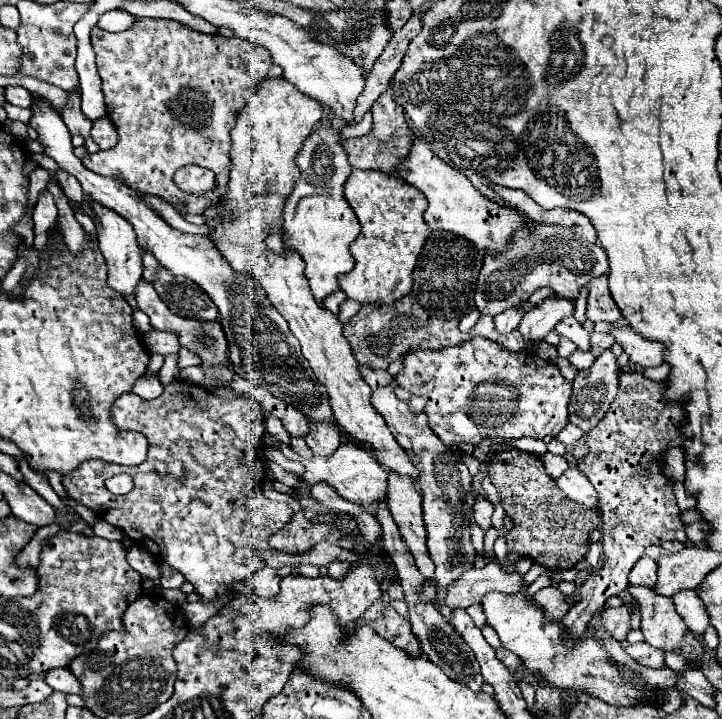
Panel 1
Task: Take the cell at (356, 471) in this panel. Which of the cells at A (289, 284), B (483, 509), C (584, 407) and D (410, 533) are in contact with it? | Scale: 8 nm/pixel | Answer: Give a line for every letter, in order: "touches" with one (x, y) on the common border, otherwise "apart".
A: touches (379, 463)
B: apart
C: apart
D: touches (386, 487)

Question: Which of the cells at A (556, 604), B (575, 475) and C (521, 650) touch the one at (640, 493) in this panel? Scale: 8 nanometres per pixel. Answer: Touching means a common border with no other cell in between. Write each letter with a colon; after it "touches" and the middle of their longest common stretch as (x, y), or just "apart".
A: touches (566, 613)
B: touches (591, 485)
C: touches (566, 636)

